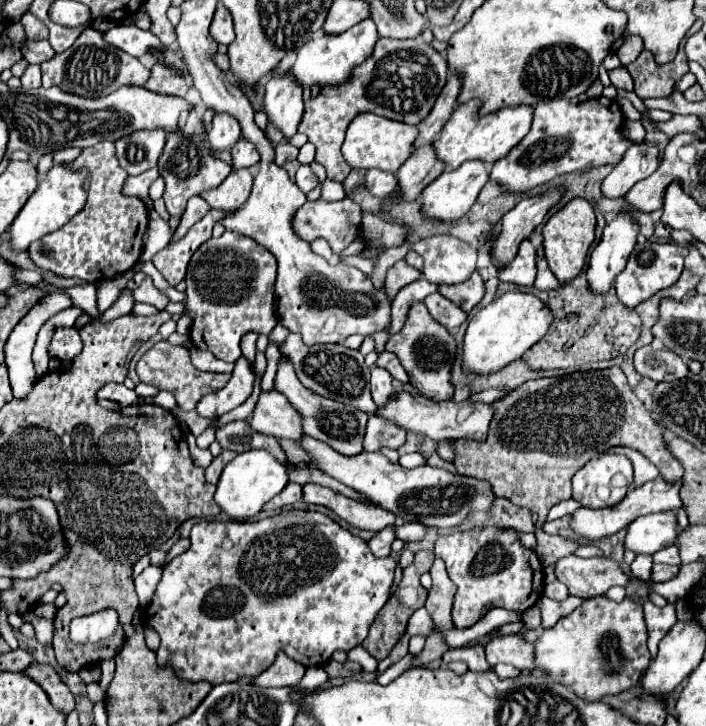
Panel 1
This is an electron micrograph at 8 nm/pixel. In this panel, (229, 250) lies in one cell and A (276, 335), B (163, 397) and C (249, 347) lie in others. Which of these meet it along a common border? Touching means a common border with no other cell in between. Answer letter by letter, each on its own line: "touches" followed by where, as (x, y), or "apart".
A: touches (272, 328)
B: apart
C: touches (243, 335)

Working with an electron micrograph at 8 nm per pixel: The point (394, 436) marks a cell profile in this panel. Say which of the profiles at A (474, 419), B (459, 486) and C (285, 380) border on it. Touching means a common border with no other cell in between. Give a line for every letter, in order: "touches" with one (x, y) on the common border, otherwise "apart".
A: touches (391, 422)
B: touches (371, 451)
C: touches (364, 433)

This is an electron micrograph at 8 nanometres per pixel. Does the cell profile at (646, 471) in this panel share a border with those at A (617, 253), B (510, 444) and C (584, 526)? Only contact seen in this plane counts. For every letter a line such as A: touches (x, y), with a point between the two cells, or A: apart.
A: apart
B: touches (639, 452)
C: touches (646, 482)

